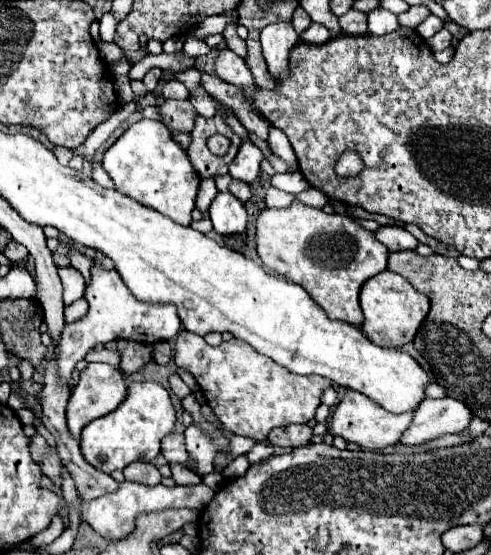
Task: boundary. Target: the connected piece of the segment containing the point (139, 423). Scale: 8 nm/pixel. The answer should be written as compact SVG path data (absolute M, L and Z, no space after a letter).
M129 381L129 395L119 409L113 413L91 421L81 431L81 453L89 465L103 473L113 473L115 469L125 469L133 461L153 461L161 451L161 439L169 435L175 427L175 409L169 399L169 391L155 383L133 383Z

